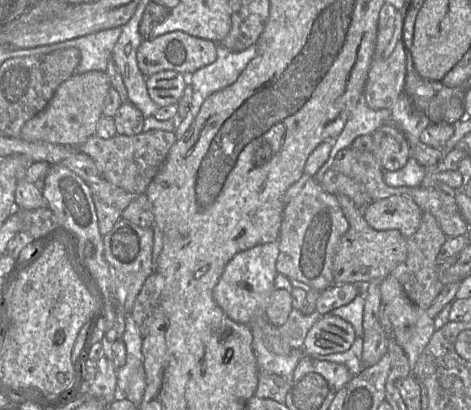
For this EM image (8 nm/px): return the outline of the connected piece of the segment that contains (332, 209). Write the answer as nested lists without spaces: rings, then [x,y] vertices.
[[[315,177],[285,204],[278,237],[277,273],[295,279],[320,292],[334,284],[332,265],[340,238],[349,228],[337,197],[324,191]]]

